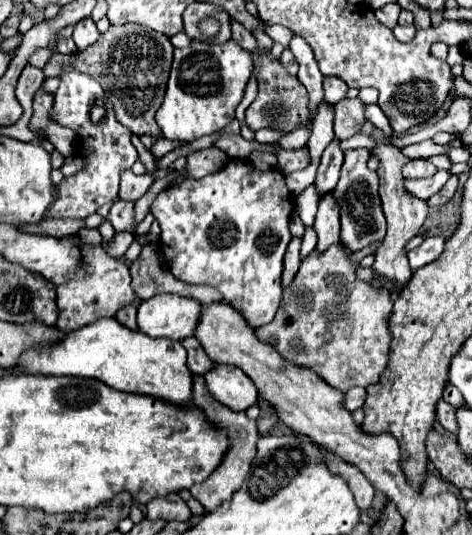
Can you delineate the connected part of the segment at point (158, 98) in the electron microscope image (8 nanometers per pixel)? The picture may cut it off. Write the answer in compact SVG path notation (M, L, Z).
M128 23L120 27L110 27L86 51L74 55L54 53L44 67L44 75L58 75L66 63L72 63L78 71L90 75L104 87L106 97L114 105L116 119L124 127L128 127L136 135L150 135L158 139L160 127L154 121L154 113L162 105L166 93L166 81L172 65L172 49L174 47L166 35L160 35L148 27Z

